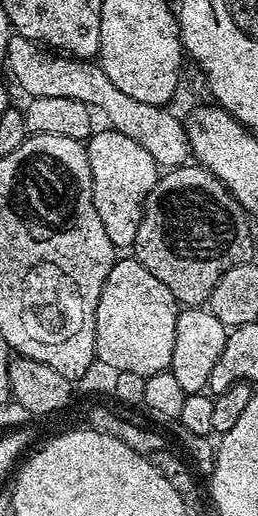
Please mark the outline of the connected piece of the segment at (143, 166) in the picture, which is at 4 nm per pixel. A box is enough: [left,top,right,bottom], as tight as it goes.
[85,128,161,248]

